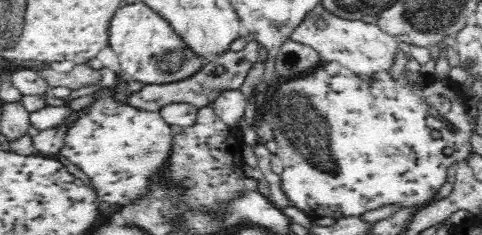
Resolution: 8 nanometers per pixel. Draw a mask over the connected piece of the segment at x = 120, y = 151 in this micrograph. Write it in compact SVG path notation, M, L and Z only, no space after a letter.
M110 68L102 70L99 89L92 93L93 101L78 115L67 128L63 146L58 152L73 162L90 178L91 185L102 202L108 202L116 209L126 206L147 191L151 176L167 161L171 151L172 137L176 129L164 121L159 111L149 111L120 102L114 97L114 88L118 85L118 74Z

